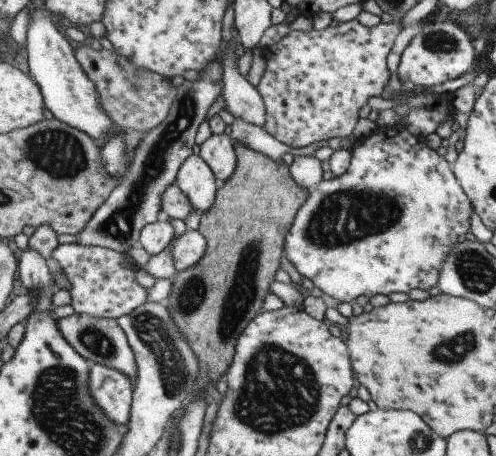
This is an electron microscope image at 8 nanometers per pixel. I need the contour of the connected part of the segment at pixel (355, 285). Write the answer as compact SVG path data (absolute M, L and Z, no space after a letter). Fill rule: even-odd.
M401 124L394 127L380 127L368 138L357 140L350 152L351 162L348 171L332 180L321 181L310 192L311 196L308 198L306 206L300 210L295 227L288 234L288 244L286 244L288 258L302 272L302 277L310 279L314 283L314 287L320 288L324 294L335 298L338 302L350 303L352 300L357 300L358 296L390 295L392 292L410 293L410 290L416 289L428 291L429 288L437 287L440 268L442 268L444 260L448 258L452 246L456 246L458 242L465 240L467 235L471 235L470 217L472 212L475 212L464 188L451 170L450 164L446 158L437 154L436 150L428 147L426 137L414 136Z

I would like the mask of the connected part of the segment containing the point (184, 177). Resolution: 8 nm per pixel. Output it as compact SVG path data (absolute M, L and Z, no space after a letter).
M201 155L192 156L184 164L177 182L194 204L194 214L186 220L190 229L201 230L204 214L216 206L220 190L216 179L216 172Z

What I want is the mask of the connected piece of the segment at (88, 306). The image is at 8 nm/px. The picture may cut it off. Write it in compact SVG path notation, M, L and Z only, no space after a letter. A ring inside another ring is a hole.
M62 244L56 248L55 257L67 276L71 278L72 305L79 314L98 318L116 318L137 312L148 303L148 289L138 282L137 268L128 260L126 253L112 248L90 248L86 244Z

